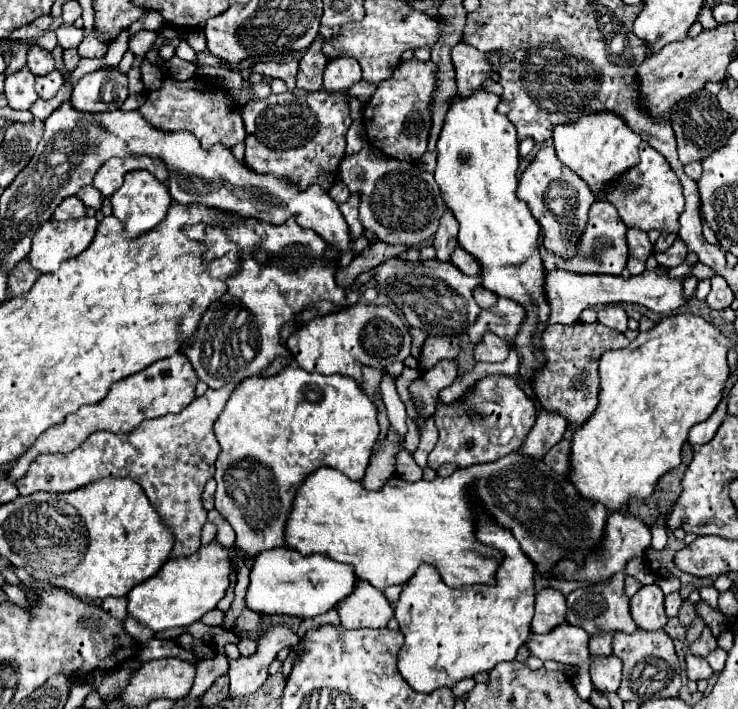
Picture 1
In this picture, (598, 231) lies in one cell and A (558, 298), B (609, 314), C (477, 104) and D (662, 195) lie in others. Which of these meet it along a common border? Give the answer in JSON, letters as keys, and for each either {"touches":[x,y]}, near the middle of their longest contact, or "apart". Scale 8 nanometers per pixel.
{"A":{"touches":[583,273]},"B":"apart","C":{"touches":[540,255]},"D":{"touches":[616,208]}}

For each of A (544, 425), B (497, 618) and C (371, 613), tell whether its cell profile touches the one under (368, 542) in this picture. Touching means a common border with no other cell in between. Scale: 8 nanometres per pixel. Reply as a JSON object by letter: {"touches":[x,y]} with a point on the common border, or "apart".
{"A":{"touches":[529,455]},"B":{"touches":[483,543]},"C":{"touches":[371,584]}}

